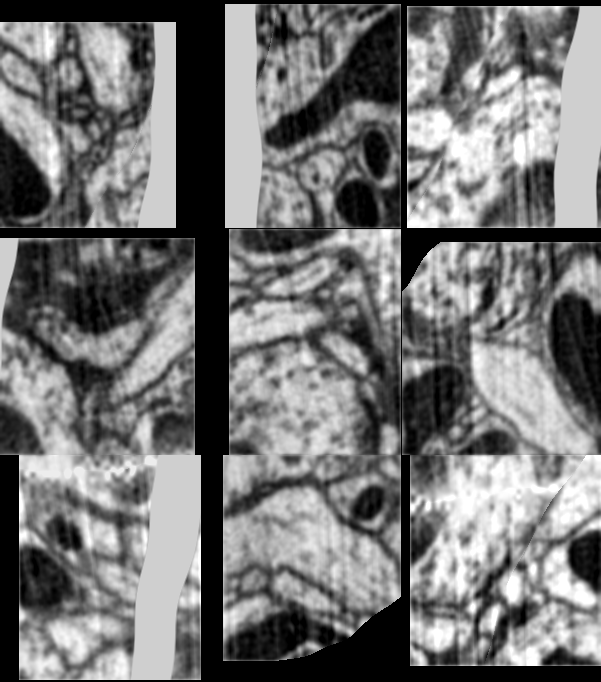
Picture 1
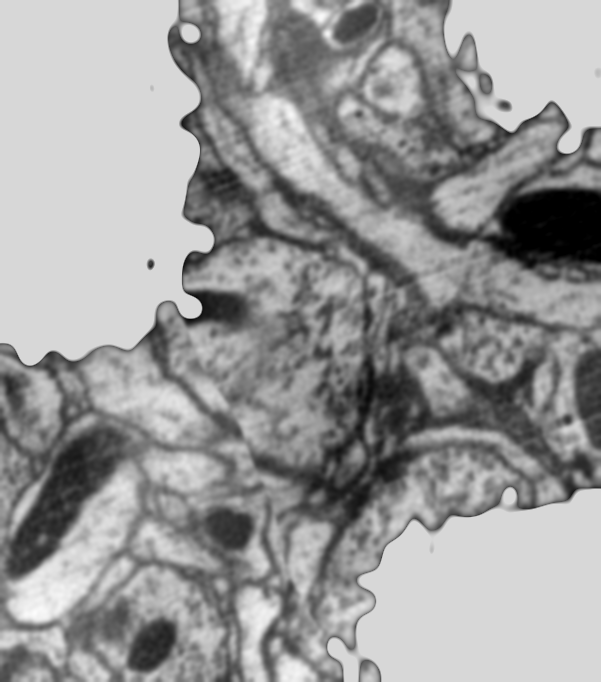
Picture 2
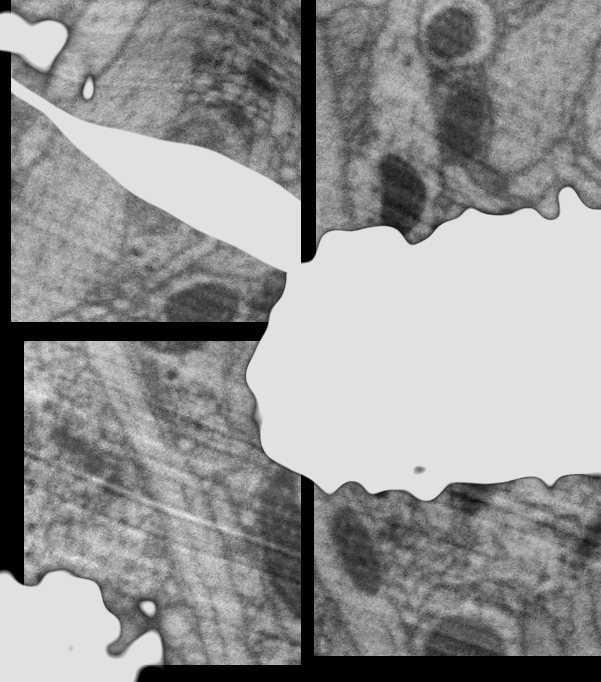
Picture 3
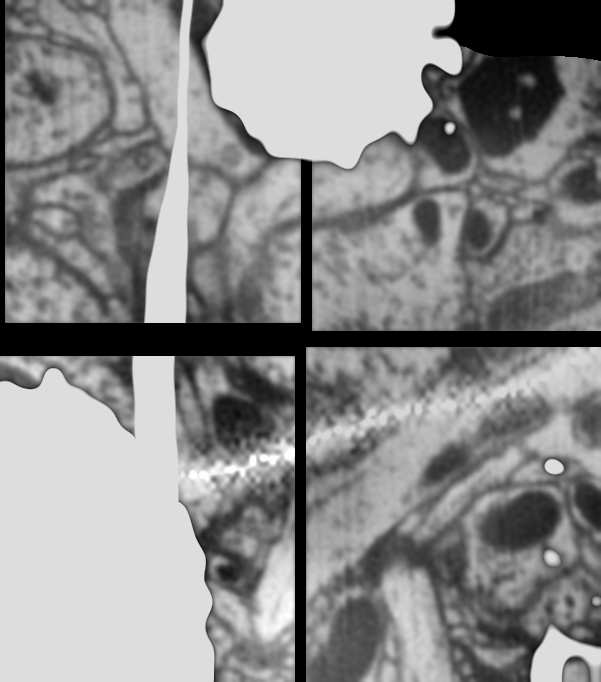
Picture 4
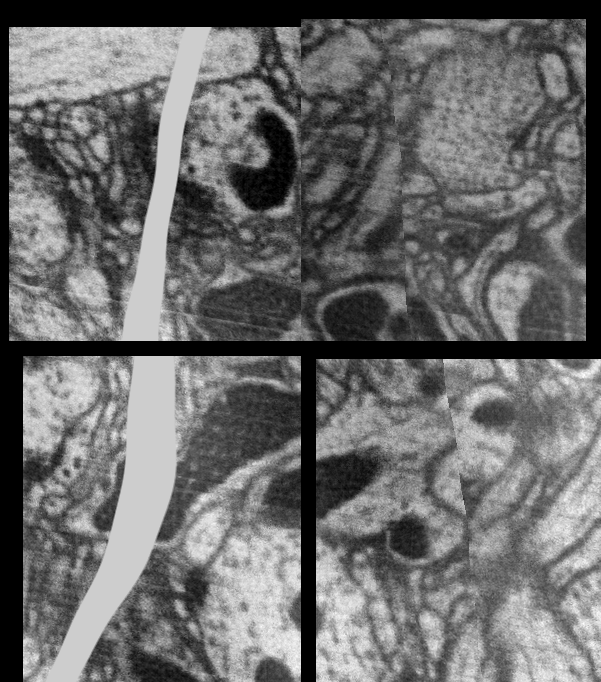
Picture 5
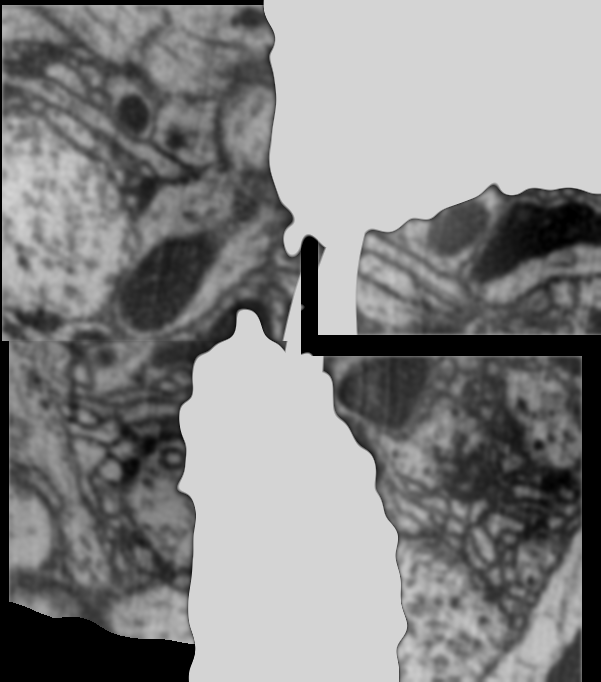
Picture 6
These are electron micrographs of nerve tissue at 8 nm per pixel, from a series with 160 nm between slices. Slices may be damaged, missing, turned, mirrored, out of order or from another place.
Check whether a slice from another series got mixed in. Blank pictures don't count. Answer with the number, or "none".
3

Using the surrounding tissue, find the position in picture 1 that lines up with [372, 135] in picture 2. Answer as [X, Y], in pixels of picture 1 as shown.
[294, 213]

